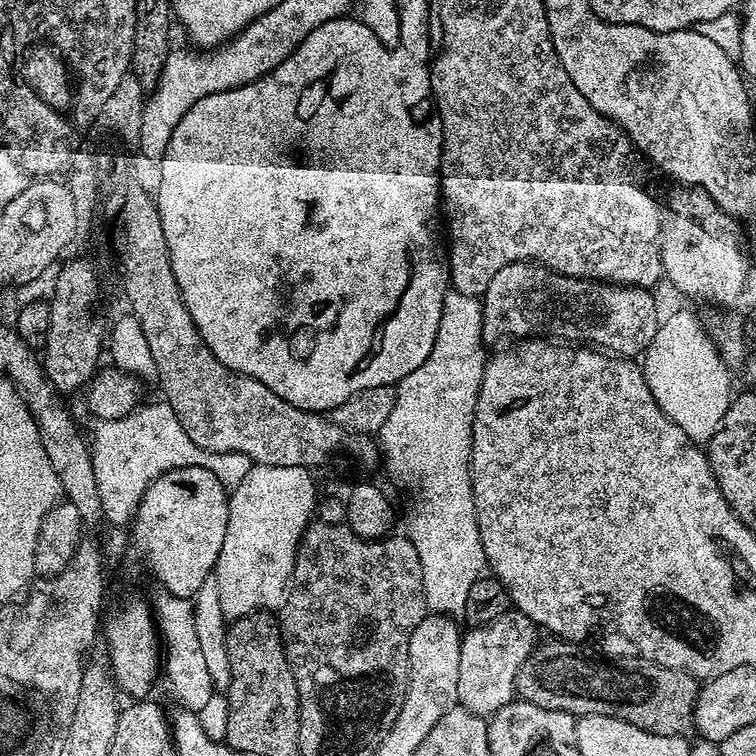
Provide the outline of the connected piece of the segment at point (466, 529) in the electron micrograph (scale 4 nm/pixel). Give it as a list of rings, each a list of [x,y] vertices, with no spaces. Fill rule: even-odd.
[[[455,290],[446,294],[434,346],[426,362],[395,385],[394,410],[387,415],[378,433],[378,452],[382,460],[384,456],[384,468],[389,478],[416,491],[416,497],[408,508],[406,535],[414,550],[418,550],[418,562],[422,562],[424,597],[429,609],[436,614],[463,613],[466,593],[486,568],[472,493],[472,427],[486,363],[483,309],[483,303],[477,297]]]

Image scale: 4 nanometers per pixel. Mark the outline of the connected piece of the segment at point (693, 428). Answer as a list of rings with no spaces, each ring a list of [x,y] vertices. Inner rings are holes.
[[[692,312],[665,315],[658,334],[654,334],[654,342],[642,354],[642,367],[646,386],[650,386],[650,394],[654,394],[654,402],[658,402],[662,414],[670,422],[678,422],[692,440],[707,442],[718,430],[734,389],[728,381],[729,365],[720,359],[702,324],[700,328],[699,318]]]

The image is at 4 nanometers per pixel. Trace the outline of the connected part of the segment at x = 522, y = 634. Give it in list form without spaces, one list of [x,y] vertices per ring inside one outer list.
[[[504,612],[494,622],[469,627],[460,641],[458,658],[458,704],[476,716],[491,718],[516,696],[518,666],[536,649],[538,629],[526,614]]]

